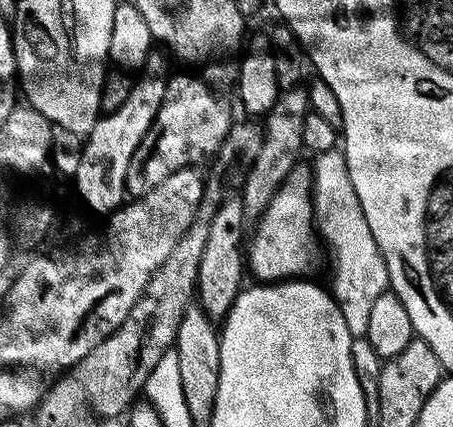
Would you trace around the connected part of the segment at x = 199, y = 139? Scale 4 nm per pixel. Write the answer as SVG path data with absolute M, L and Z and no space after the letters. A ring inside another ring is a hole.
M178 73L167 80L164 99L156 111L156 119L152 119L152 127L148 127L144 139L140 139L140 147L136 147L132 163L128 163L126 191L131 198L148 195L148 191L152 191L152 187L160 187L168 175L176 175L176 171L197 166L202 163L198 161L205 162L213 158L220 143L224 143L232 124L230 109L225 99L217 97L213 93L215 90L199 77L193 77L190 73Z

